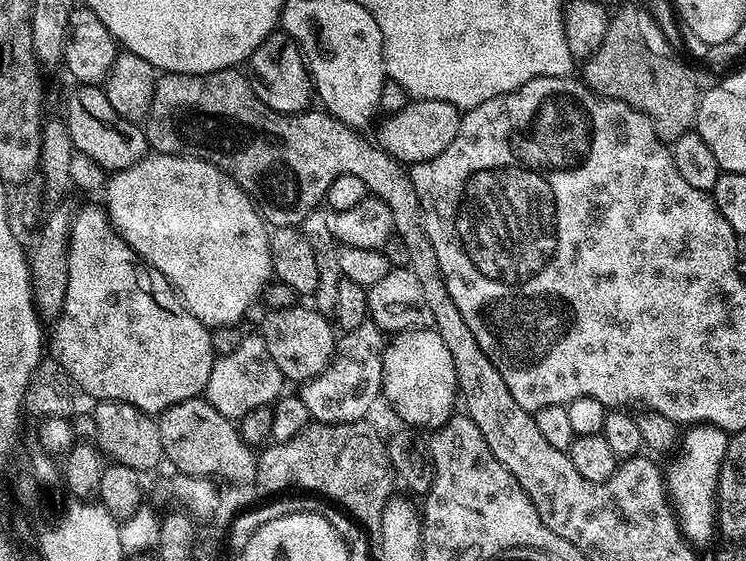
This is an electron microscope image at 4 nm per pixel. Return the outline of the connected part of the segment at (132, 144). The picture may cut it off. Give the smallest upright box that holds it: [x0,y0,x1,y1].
[66,84,149,174]

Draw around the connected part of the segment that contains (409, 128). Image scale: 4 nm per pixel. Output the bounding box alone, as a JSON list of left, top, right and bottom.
[376,99,461,166]

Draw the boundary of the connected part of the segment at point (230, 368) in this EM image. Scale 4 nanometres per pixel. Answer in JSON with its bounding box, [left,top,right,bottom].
[204,334,284,420]

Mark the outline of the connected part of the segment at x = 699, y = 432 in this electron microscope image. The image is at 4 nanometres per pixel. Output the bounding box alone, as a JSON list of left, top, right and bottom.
[666,424,729,537]

